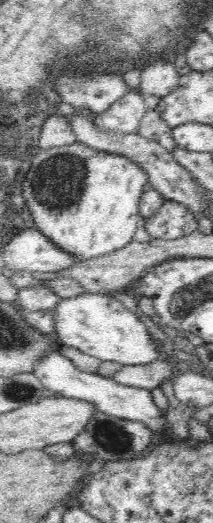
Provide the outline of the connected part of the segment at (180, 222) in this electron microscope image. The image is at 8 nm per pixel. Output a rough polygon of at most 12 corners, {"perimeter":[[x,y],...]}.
{"perimeter":[[165,200],[141,225],[153,239],[173,240],[197,230],[189,208]]}

